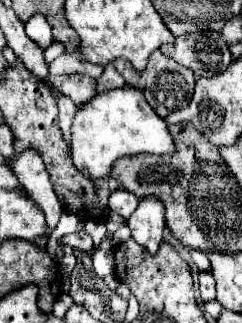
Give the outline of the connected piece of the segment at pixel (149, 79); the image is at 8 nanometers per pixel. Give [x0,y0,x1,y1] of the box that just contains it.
[113,51,195,117]

